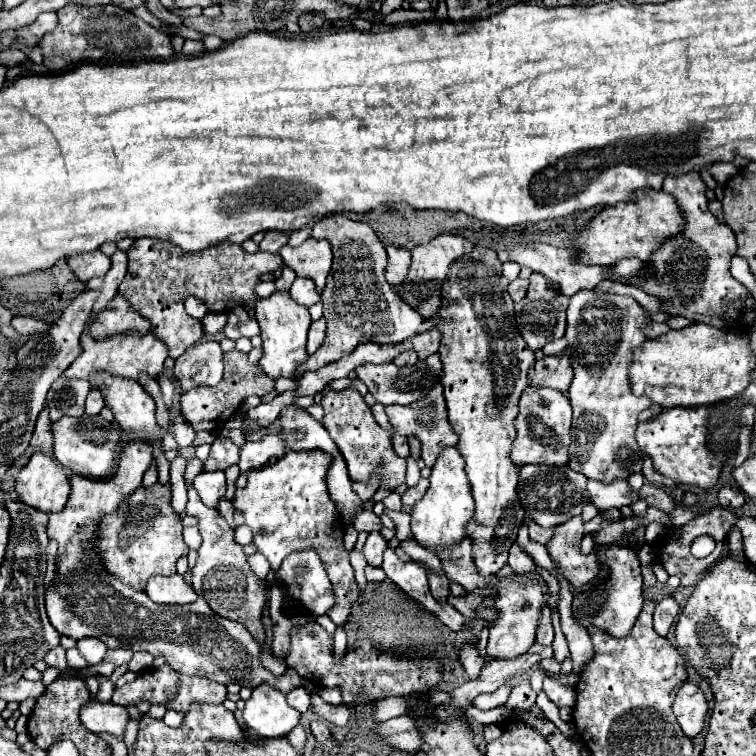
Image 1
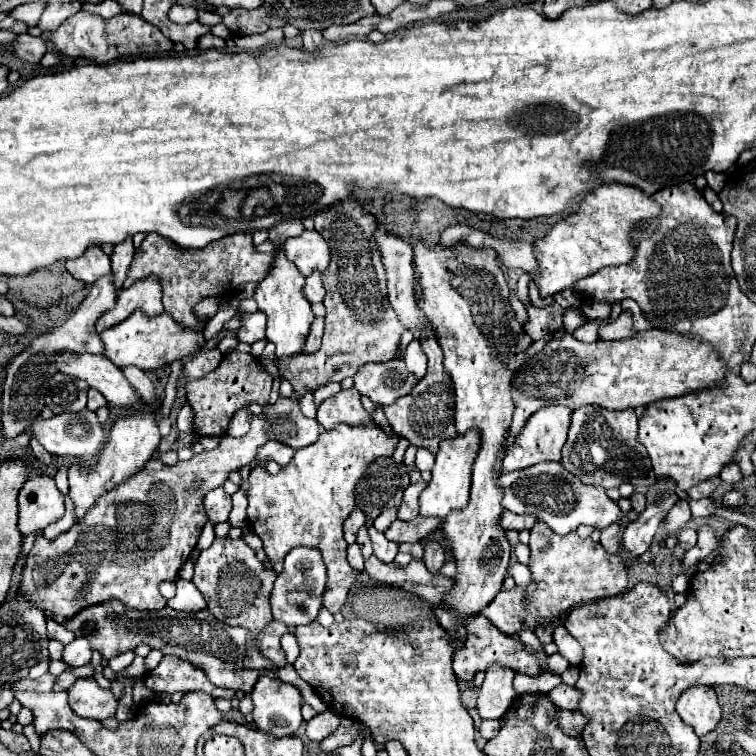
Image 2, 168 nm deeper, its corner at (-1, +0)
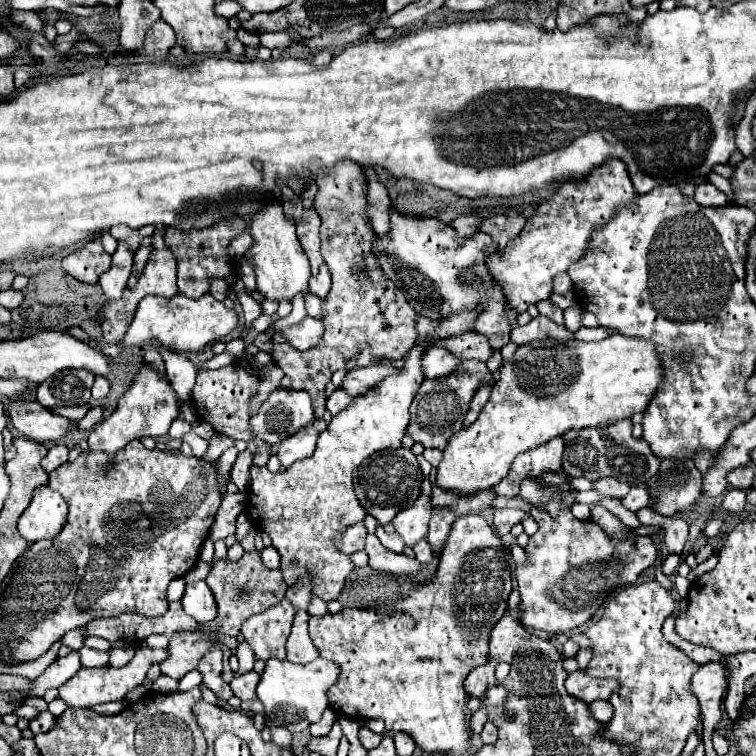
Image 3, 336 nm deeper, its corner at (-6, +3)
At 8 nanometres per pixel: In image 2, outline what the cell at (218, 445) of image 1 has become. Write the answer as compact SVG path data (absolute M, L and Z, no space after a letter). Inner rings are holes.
M255 416L251 432L243 438L223 436L215 450L195 454L191 460L173 466L153 456L137 474L97 498L93 508L67 532L53 540L37 536L17 592L59 624L71 620L85 606L109 600L119 600L129 610L149 612L165 608L167 600L159 594L159 584L175 580L183 562L189 560L209 520L203 510L205 494L221 486L229 472L255 460L259 446L267 442L263 426L263 416ZM155 530L167 530L167 536L161 548L151 550L151 532Z

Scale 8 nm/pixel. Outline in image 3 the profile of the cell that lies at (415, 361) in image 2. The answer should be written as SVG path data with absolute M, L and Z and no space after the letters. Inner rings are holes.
M430 347L426 349L426 353L422 353L422 371L424 371L424 377L428 379L436 379L452 373L458 363L460 359L456 359L452 353L440 347Z

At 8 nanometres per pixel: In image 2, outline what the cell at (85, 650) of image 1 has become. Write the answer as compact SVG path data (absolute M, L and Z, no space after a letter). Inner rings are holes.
M75 638L71 644L65 646L61 660L67 666L71 666L71 668L85 666L91 660L91 646L89 646L89 642L85 638Z

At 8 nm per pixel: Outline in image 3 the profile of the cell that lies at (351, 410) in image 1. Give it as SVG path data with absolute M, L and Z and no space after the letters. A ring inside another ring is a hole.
M336 389L330 397L328 397L328 403L326 403L326 409L330 409L332 415L338 415L342 409L346 409L350 403L354 401L354 397L350 397L344 389Z

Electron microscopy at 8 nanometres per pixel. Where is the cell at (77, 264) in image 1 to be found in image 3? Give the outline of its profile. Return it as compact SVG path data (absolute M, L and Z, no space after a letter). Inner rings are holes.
M100 239L88 241L82 249L70 253L62 261L62 269L78 281L84 283L98 283L98 277L110 269L112 255L104 251Z

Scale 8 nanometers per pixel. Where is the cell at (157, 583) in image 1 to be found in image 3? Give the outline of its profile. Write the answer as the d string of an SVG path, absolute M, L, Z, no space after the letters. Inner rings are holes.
M194 581L186 585L186 593L182 597L184 611L194 617L198 623L208 623L216 617L216 601L212 597L210 587L204 581Z

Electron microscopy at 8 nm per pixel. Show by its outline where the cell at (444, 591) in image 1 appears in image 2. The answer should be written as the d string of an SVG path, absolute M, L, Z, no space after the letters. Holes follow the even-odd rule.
M437 542L427 544L425 554L423 554L423 562L429 568L429 572L439 574L439 568L445 564L445 550Z

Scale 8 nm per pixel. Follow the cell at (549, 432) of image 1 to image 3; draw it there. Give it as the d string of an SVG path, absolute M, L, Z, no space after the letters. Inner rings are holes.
M554 437L536 449L520 453L510 467L508 477L502 483L498 483L494 491L498 495L512 497L518 493L518 485L524 477L538 477L544 471L558 471L562 463L562 451L564 451L564 437Z

